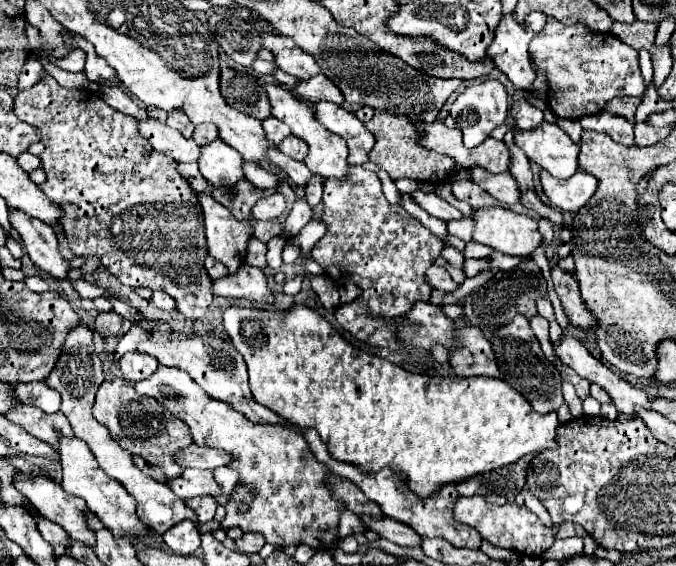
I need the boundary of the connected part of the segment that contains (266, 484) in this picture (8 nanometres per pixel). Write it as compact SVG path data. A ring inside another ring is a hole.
M158 366L152 378L136 382L134 388L140 396L156 398L168 412L184 420L198 446L226 450L234 456L232 468L238 468L240 482L244 482L246 488L236 490L226 504L226 518L222 520L224 530L238 526L244 532L260 532L266 542L276 548L306 544L314 550L330 550L336 546L338 512L344 504L330 496L330 490L324 486L328 470L324 464L316 462L306 440L298 432L274 424L250 422L226 402L210 398L184 370L178 368ZM248 488L254 488L256 494L252 496ZM240 502L248 504L248 512L242 514L238 510Z

